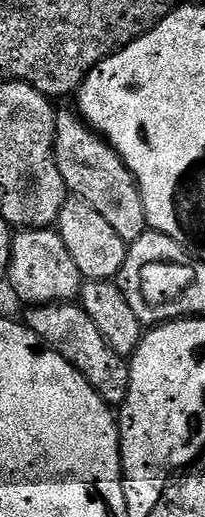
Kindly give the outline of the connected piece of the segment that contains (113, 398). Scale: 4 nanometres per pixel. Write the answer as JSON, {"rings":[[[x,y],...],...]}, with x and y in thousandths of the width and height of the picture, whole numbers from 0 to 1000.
{"rings":[[[205,584],[117,611],[122,625],[239,671],[332,700],[351,700],[410,723],[420,737],[507,768],[522,778],[590,778],[634,743],[634,706],[600,683],[571,681],[488,646],[488,631],[400,598],[380,584]]]}

